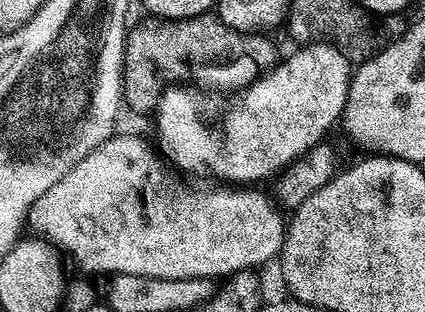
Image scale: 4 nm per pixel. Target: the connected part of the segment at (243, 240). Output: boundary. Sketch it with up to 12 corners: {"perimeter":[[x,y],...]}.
{"perimeter":[[110,136],[27,213],[89,272],[228,278],[285,244],[276,199],[187,192]]}

